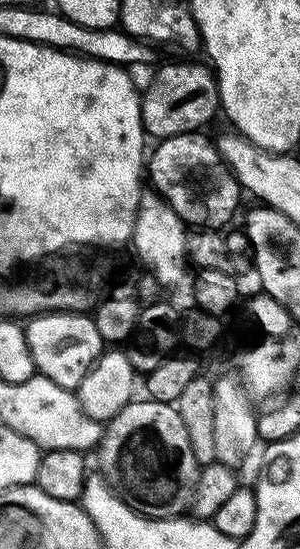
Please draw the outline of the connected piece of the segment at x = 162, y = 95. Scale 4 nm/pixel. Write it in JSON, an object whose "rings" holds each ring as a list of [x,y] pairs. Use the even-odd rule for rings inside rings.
{"rings":[[[174,62],[171,66],[162,66],[154,74],[154,79],[147,84],[146,90],[141,91],[142,99],[142,129],[151,139],[161,140],[180,136],[181,134],[193,134],[201,131],[214,118],[214,109],[220,106],[218,97],[218,80],[214,77],[209,65],[201,66],[198,62]]]}

